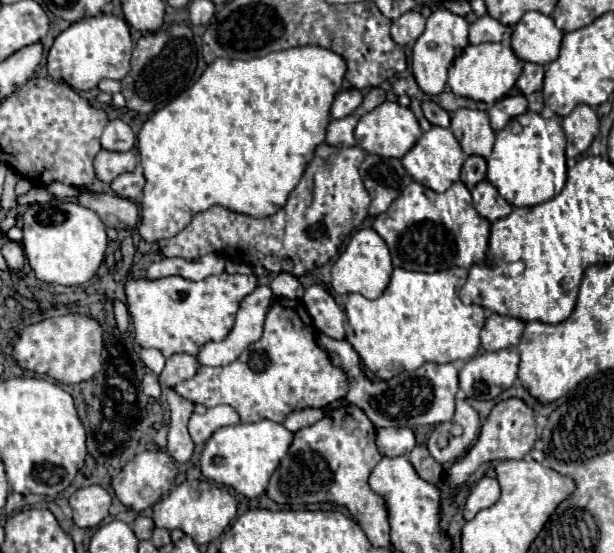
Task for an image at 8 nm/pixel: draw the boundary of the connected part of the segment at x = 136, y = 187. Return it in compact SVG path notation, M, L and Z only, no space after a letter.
M135 170L135 172L127 172L127 174L121 174L117 176L113 182L111 182L111 188L117 196L121 198L129 198L129 200L137 200L143 192L143 186L145 186L145 176L141 170Z

